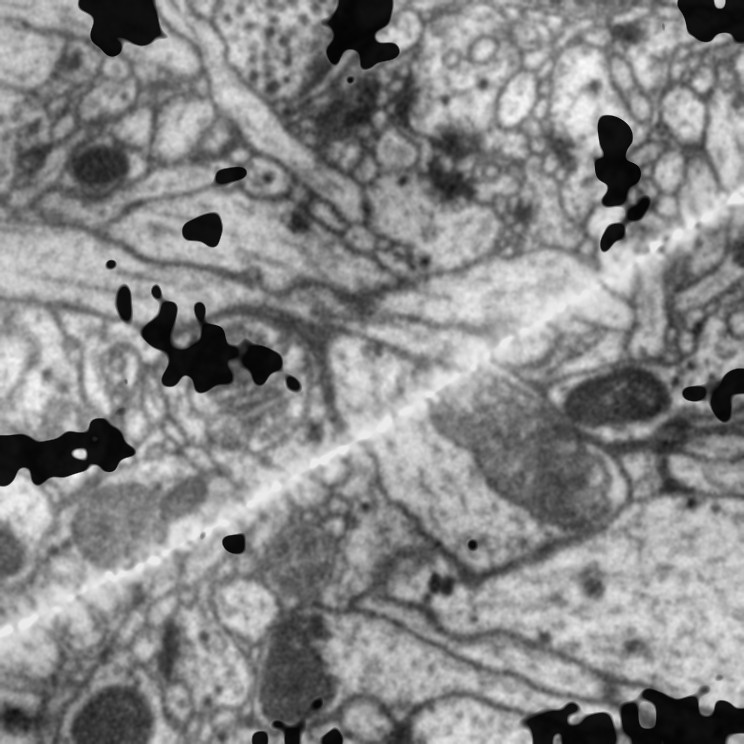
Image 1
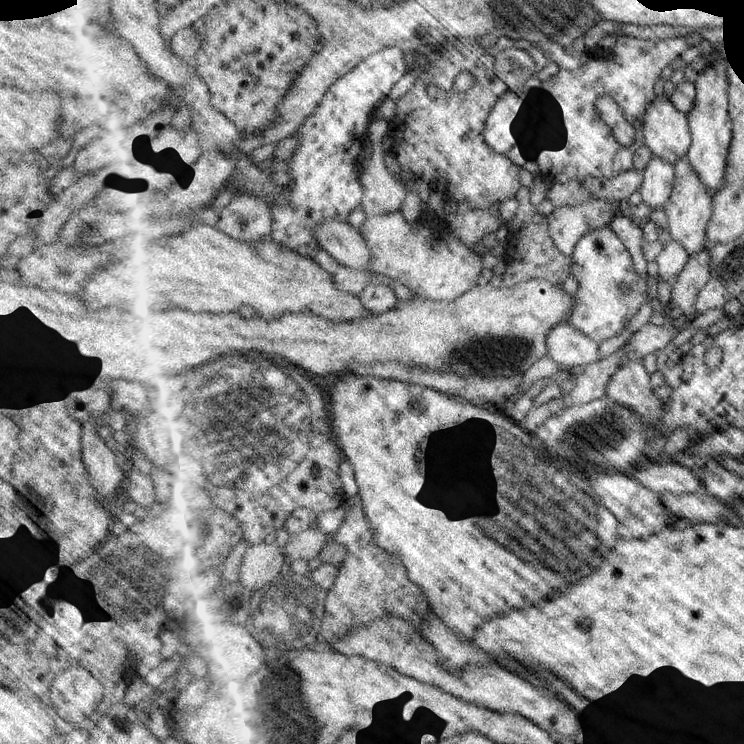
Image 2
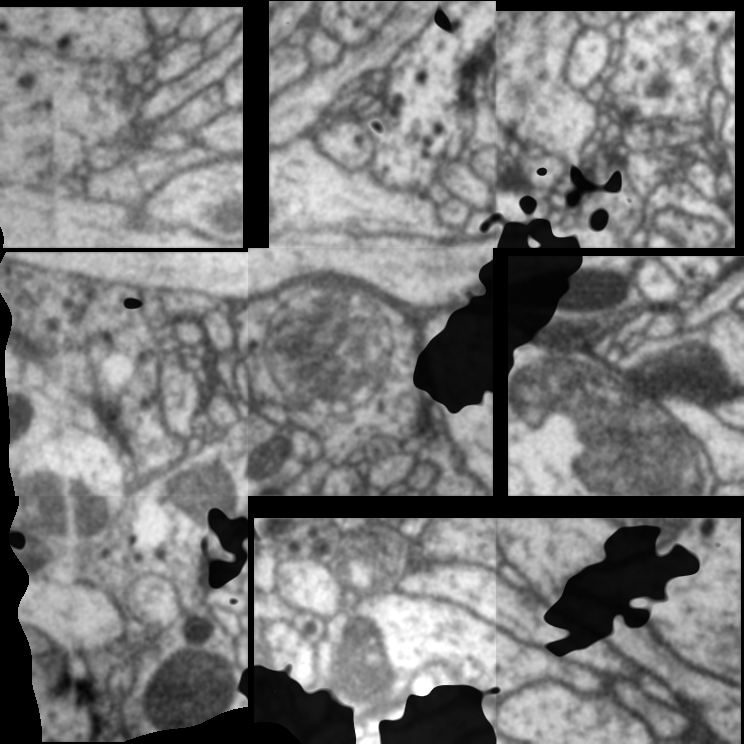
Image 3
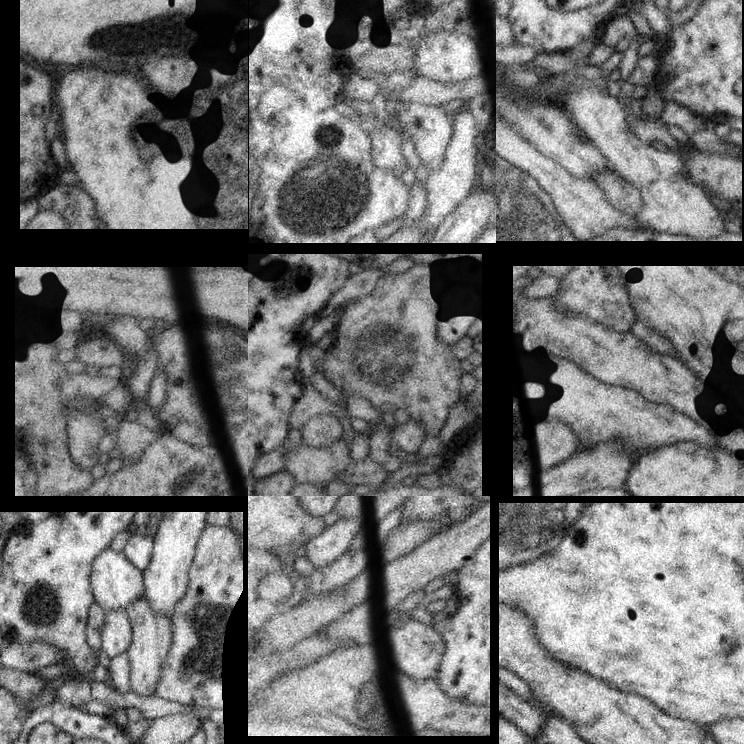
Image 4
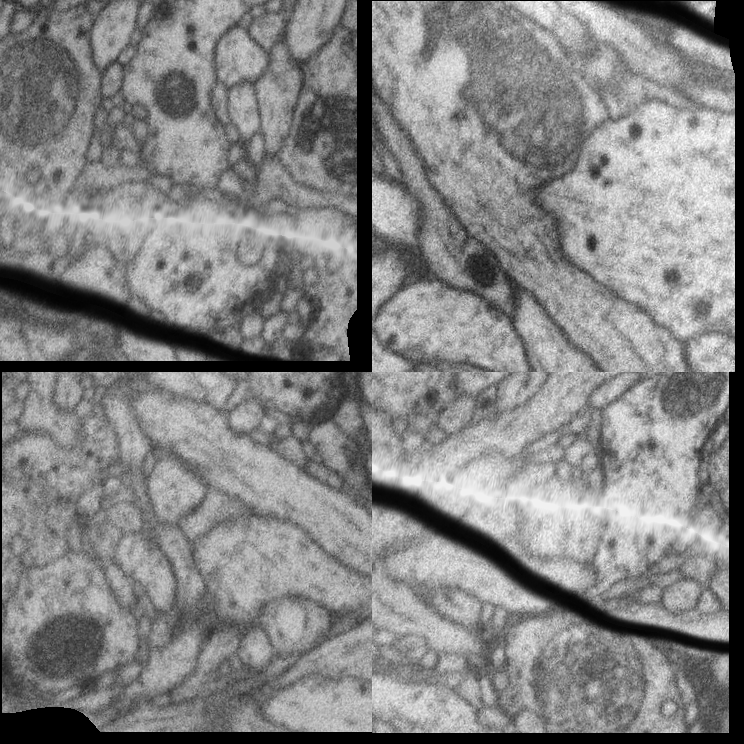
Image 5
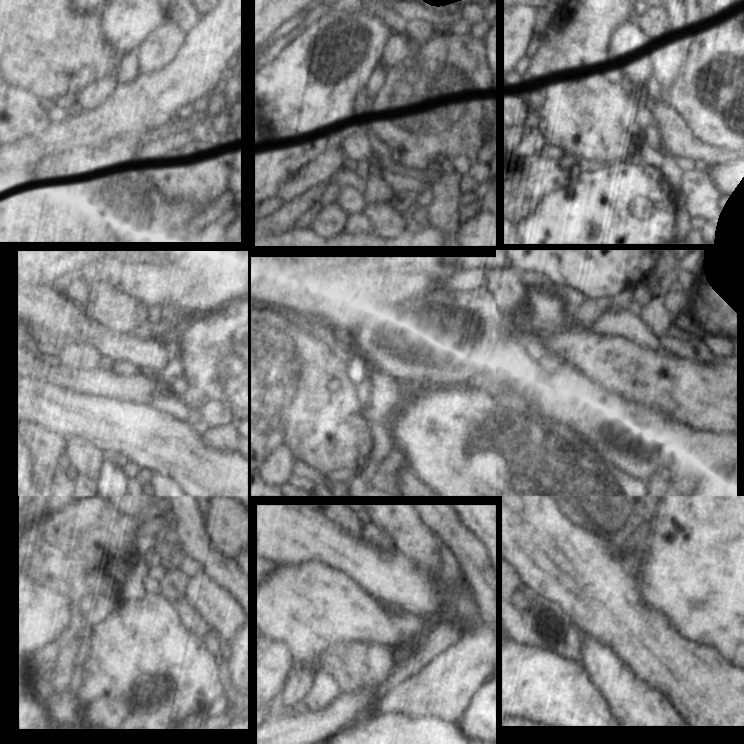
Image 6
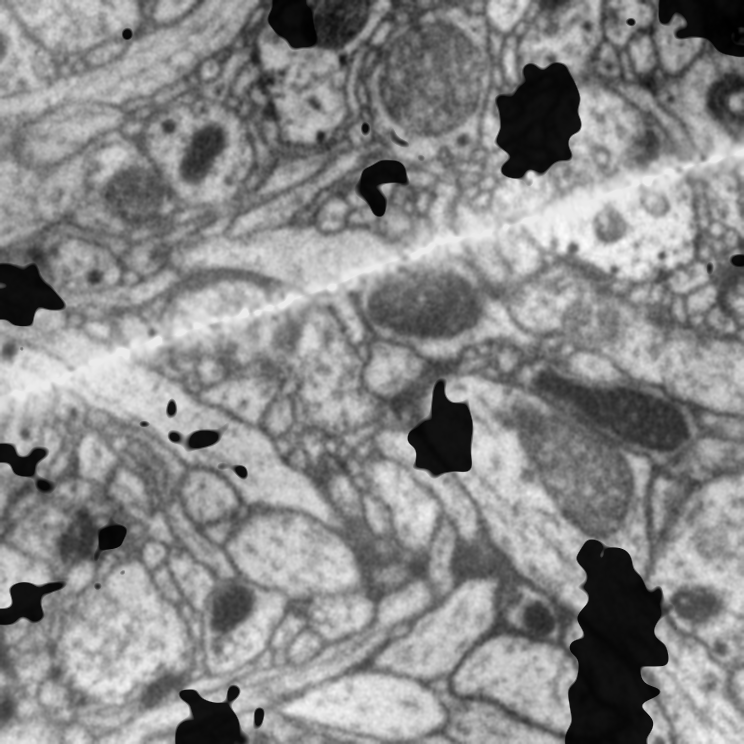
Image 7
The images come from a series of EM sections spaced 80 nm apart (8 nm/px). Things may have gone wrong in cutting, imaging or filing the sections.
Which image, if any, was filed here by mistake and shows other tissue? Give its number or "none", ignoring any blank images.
none

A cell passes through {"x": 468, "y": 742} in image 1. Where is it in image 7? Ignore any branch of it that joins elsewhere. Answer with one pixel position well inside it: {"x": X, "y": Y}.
{"x": 539, "y": 681}

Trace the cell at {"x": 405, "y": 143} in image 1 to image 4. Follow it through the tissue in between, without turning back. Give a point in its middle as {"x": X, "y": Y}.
{"x": 314, "y": 403}

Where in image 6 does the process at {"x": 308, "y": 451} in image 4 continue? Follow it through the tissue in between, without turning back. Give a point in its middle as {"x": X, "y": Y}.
{"x": 389, "y": 223}

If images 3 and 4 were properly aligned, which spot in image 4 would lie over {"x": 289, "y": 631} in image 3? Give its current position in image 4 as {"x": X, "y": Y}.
{"x": 428, "y": 115}

